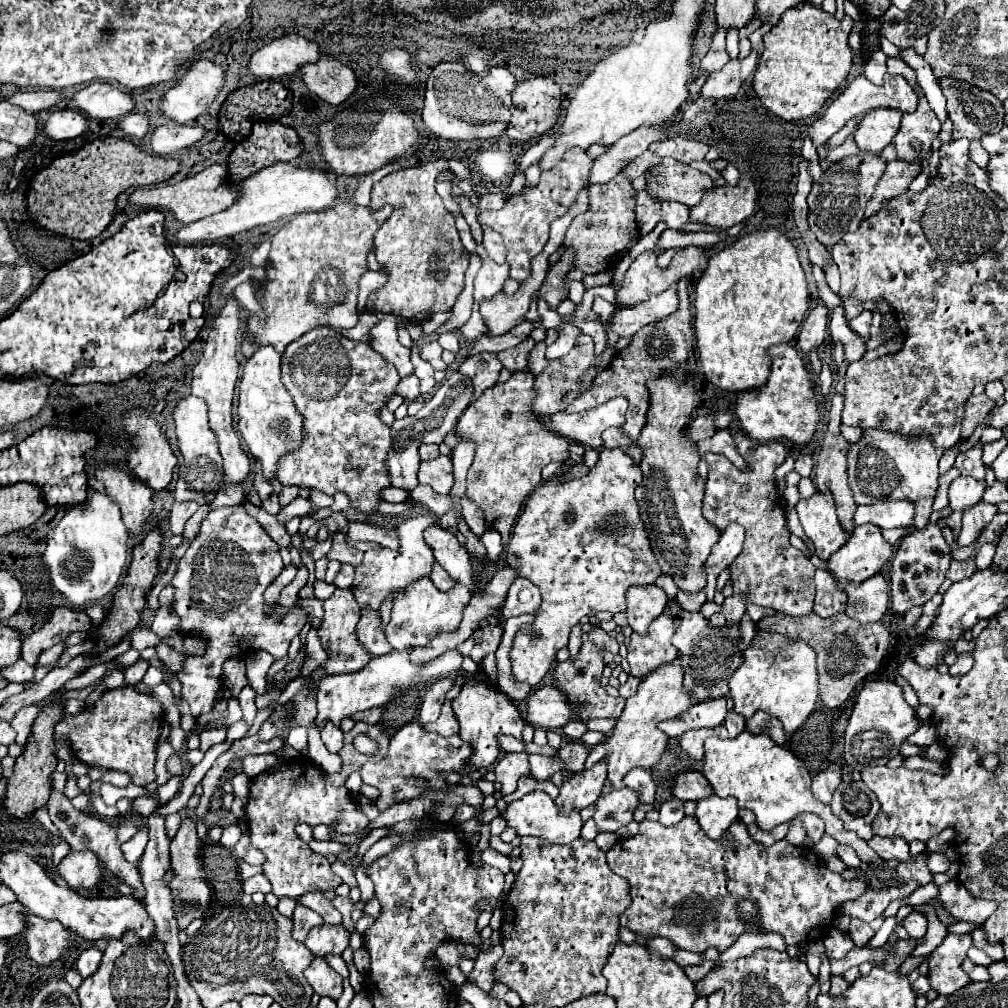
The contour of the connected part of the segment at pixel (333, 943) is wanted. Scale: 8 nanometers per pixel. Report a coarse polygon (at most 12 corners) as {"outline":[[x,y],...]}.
{"outline":[[344,926],[310,930],[304,946],[314,956],[340,956],[350,934]]}

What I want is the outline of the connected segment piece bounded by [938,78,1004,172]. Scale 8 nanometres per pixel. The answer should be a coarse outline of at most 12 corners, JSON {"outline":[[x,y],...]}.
{"outline":[[938,84],[948,100],[952,138],[968,138],[970,160],[986,172],[980,138],[1002,130],[1002,102],[960,84]]}

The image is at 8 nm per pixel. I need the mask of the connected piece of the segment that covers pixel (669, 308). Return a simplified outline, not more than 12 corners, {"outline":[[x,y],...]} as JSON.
{"outline":[[678,286],[650,296],[612,320],[622,338],[678,308]]}

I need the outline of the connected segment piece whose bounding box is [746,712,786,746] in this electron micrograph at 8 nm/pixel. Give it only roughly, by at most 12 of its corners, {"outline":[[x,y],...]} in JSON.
{"outline":[[766,712],[746,720],[752,734],[768,734],[778,746],[786,744],[782,724]]}

